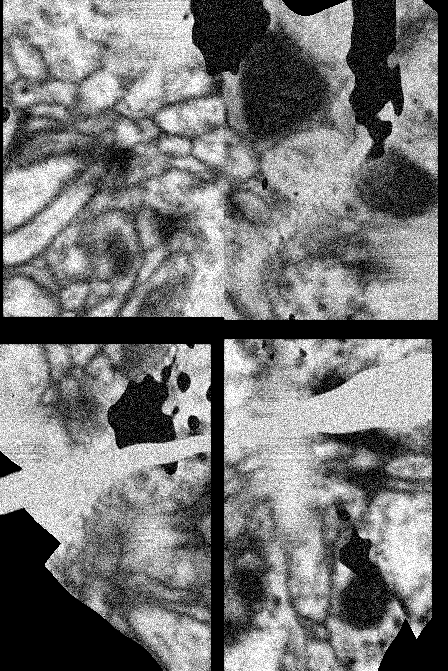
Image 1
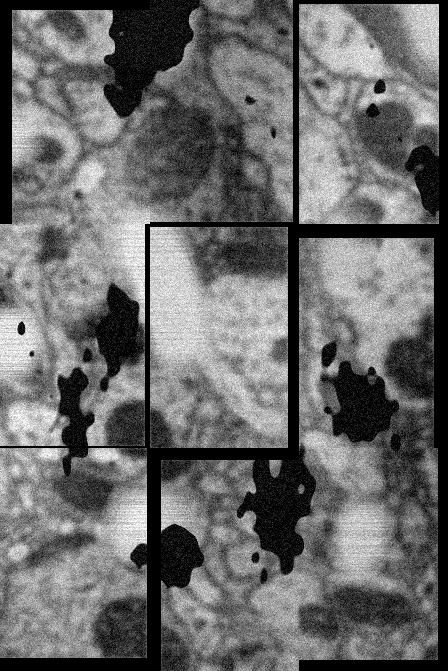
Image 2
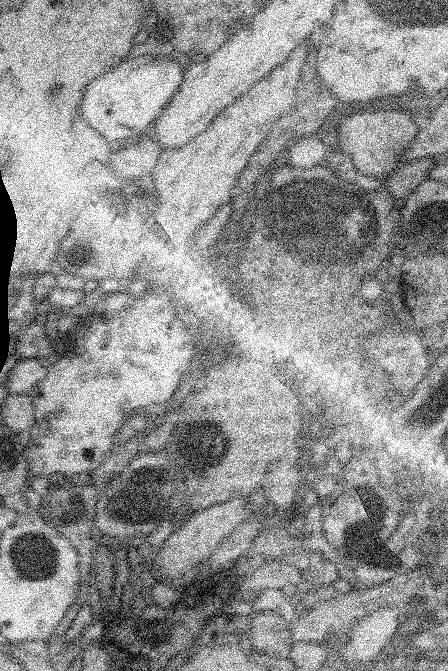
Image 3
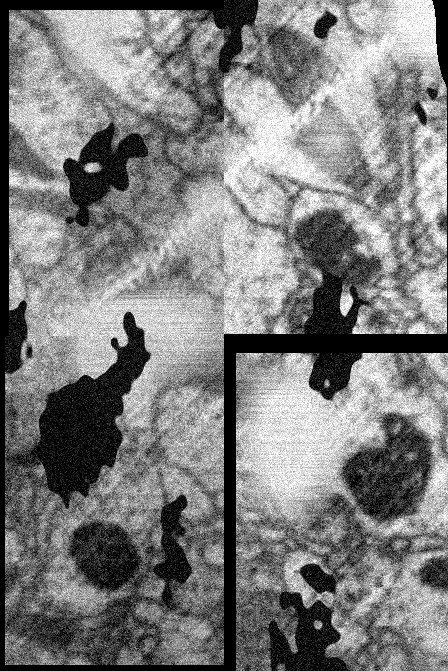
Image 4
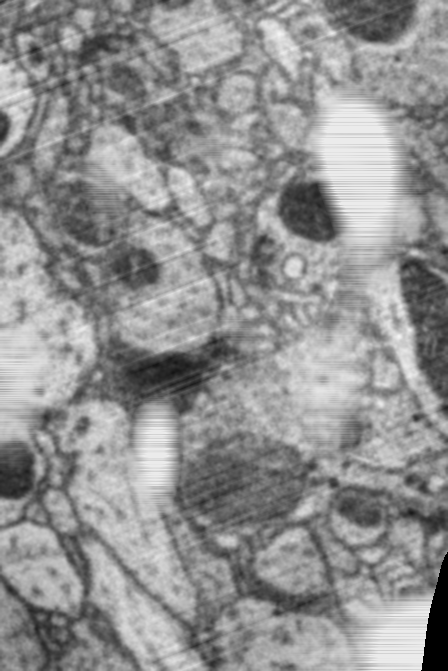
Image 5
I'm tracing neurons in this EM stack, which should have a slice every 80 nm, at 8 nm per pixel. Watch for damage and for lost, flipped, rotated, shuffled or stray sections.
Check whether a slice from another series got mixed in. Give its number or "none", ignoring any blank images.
1

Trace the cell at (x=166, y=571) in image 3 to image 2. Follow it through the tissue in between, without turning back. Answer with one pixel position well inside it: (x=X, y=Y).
(x=353, y=459)

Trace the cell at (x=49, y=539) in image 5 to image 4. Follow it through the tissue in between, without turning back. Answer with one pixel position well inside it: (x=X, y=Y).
(x=259, y=109)

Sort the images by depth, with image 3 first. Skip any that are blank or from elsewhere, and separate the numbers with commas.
3, 5, 2, 4

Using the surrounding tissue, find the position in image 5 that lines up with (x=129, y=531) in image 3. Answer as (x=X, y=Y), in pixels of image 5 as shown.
(x=69, y=168)

